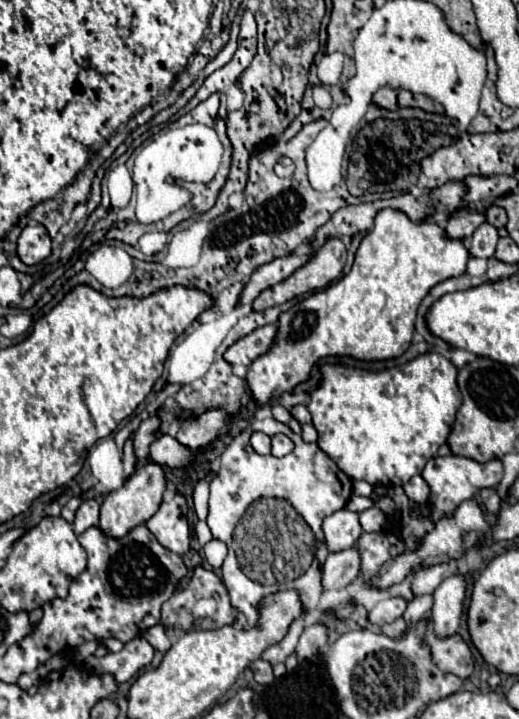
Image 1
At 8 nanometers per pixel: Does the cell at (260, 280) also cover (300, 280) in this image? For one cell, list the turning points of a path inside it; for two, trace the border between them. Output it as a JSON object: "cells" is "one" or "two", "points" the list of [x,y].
{"cells":"two","points":[[253,303],[266,288],[275,286],[278,282],[288,278],[298,268],[301,268],[311,258],[311,255]]}

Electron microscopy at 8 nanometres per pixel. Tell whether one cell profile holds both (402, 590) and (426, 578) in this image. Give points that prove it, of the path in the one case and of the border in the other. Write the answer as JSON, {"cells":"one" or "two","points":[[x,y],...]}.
{"cells":"two","points":[[414,573],[414,579],[411,587],[415,596]]}

